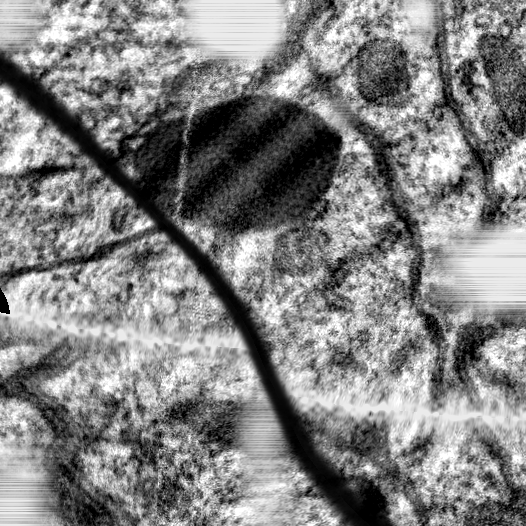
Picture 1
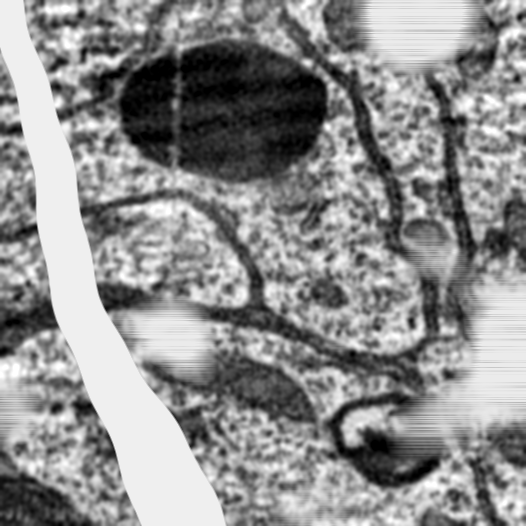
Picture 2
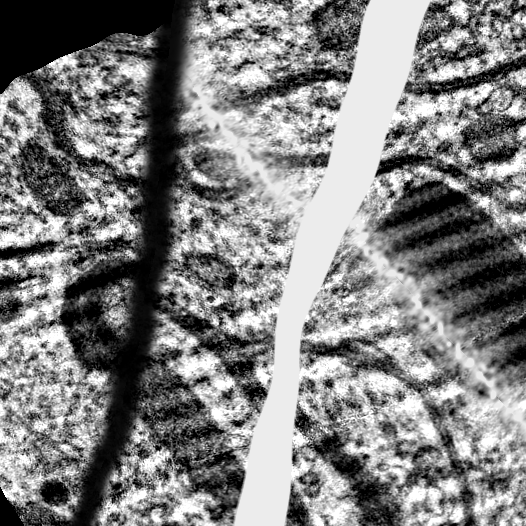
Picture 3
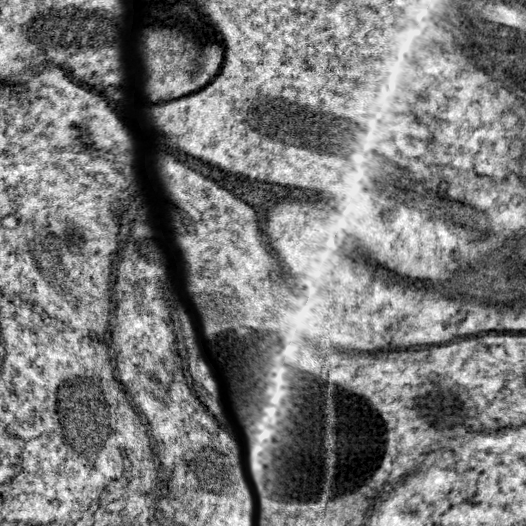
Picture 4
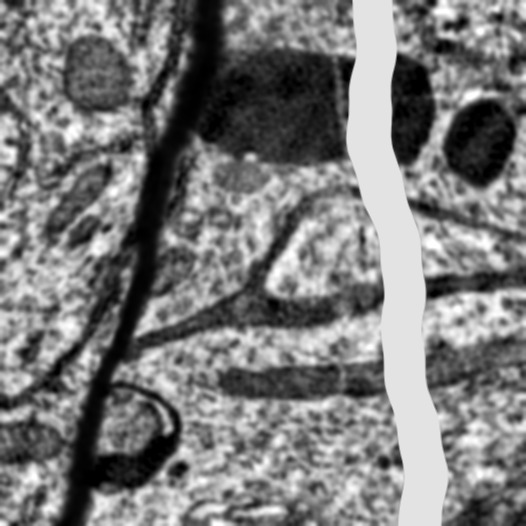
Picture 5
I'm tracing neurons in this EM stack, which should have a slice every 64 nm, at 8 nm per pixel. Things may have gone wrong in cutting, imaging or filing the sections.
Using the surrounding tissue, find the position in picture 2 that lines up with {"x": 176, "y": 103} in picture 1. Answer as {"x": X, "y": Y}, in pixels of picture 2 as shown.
{"x": 164, "y": 40}

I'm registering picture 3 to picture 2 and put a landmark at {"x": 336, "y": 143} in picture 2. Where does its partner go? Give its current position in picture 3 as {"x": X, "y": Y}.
{"x": 380, "y": 190}

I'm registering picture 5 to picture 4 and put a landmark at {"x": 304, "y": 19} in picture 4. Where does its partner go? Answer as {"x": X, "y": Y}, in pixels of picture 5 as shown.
{"x": 255, "y": 477}

